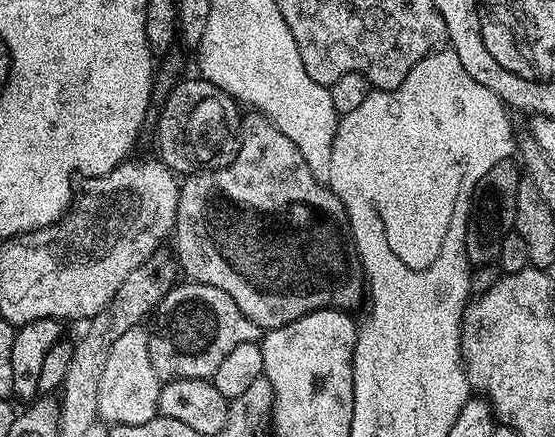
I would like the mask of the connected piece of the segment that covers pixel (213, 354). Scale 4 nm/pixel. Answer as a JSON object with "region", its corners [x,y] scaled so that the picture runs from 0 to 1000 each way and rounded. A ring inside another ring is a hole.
{"region":[[[315,650],[312,661],[299,668],[267,744],[270,764],[267,812],[274,822],[274,840],[281,849],[285,870],[294,876],[317,867],[368,872],[384,865],[389,840],[396,840],[396,831],[404,822],[404,812],[411,812],[411,803],[432,794],[432,785],[465,780],[476,760],[461,739],[454,739],[454,730],[447,730],[440,721],[440,712],[432,712],[432,703],[425,703],[425,693],[418,693],[418,684],[411,675],[404,675],[404,666],[380,652],[333,650]]]}

